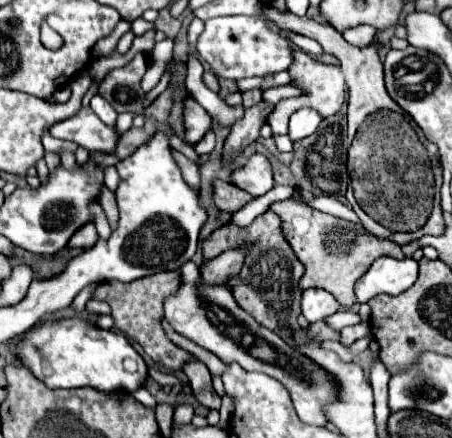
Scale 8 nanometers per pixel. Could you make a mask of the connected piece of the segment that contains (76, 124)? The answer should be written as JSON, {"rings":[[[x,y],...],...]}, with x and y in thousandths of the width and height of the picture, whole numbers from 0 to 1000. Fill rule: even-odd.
{"rings":[[[199,242],[177,247],[173,260],[133,274],[111,292],[111,306],[137,320],[159,320],[190,342],[221,342],[248,352],[265,320],[257,288],[235,288]]]}

